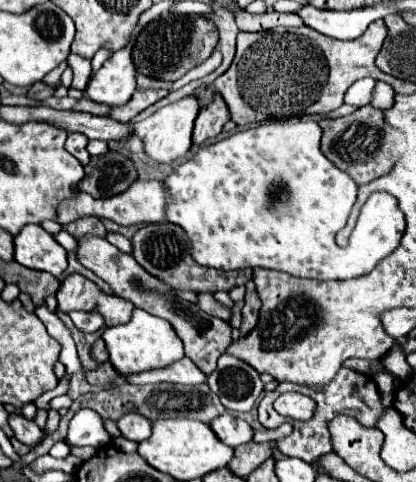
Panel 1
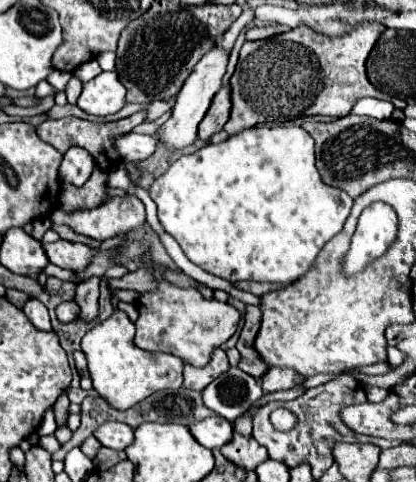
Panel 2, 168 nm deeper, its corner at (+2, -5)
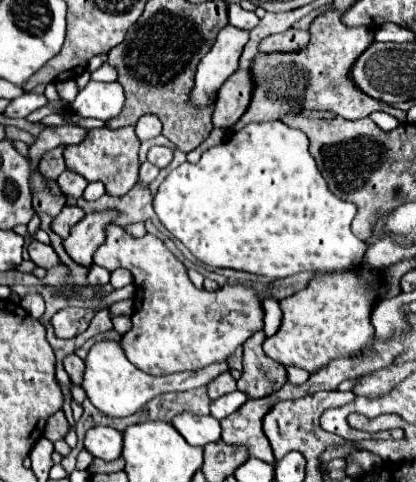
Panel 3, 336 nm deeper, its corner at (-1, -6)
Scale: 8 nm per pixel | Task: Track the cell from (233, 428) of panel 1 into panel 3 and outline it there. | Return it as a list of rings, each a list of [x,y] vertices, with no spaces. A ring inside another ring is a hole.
[[[184,412],[172,420],[172,426],[186,438],[192,446],[206,446],[210,442],[220,440],[220,420],[214,416],[194,416]]]

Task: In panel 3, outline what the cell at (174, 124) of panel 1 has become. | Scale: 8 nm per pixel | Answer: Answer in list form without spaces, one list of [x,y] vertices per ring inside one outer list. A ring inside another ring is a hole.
[[[226,26],[220,30],[212,50],[198,64],[194,88],[190,90],[188,98],[188,104],[192,108],[202,110],[214,104],[222,84],[236,72],[238,58],[246,42],[248,42],[246,30],[238,30],[234,26]]]

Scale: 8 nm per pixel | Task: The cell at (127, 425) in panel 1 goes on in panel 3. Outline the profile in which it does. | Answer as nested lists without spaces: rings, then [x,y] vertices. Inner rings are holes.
[[[94,426],[86,432],[84,446],[102,460],[114,460],[122,454],[122,432],[110,426]]]

